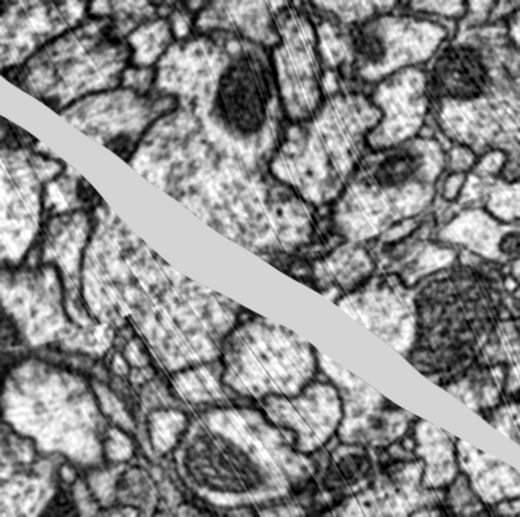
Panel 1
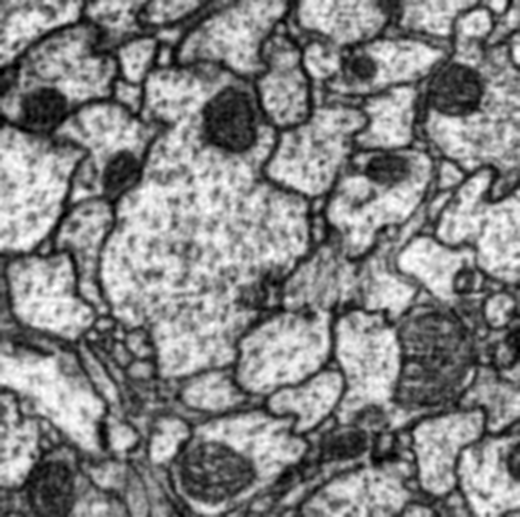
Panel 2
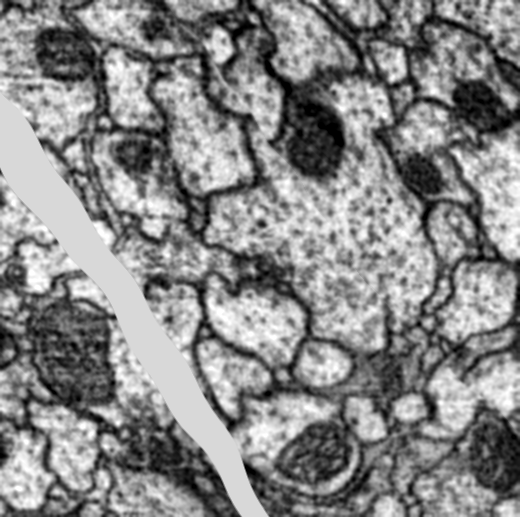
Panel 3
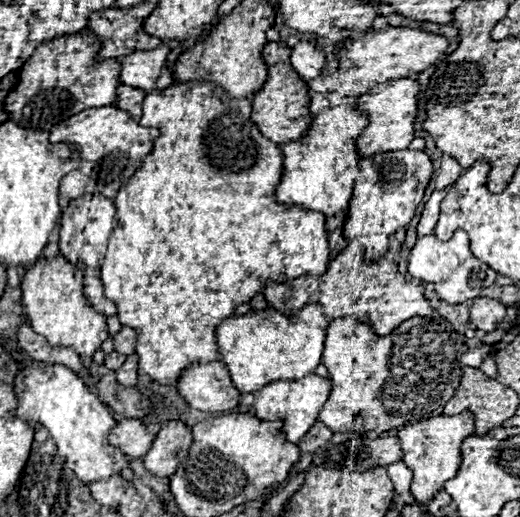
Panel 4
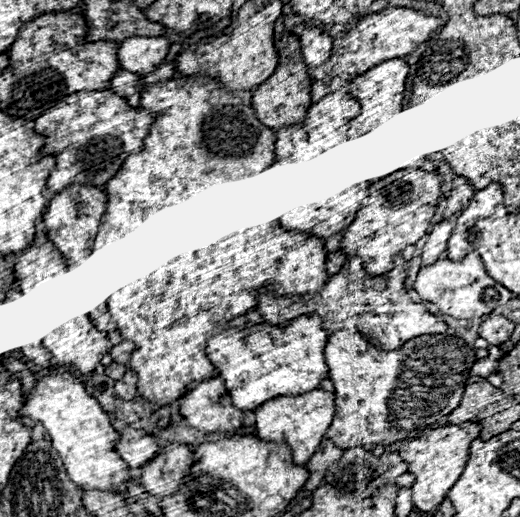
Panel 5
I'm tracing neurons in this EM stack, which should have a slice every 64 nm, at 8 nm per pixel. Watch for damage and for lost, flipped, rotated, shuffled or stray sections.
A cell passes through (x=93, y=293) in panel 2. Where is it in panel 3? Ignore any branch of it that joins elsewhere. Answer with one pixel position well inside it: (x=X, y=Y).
(x=453, y=233)

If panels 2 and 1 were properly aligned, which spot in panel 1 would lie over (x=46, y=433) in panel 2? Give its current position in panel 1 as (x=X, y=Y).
(x=58, y=467)

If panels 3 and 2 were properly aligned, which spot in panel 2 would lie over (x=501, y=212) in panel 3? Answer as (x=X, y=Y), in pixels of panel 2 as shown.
(x=32, y=217)

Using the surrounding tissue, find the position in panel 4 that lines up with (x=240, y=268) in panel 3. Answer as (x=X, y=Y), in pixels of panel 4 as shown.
(x=289, y=295)

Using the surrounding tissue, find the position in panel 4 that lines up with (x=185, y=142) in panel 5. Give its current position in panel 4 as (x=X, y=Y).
(x=184, y=162)

